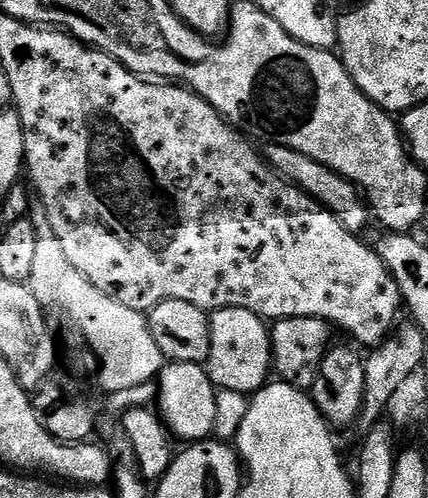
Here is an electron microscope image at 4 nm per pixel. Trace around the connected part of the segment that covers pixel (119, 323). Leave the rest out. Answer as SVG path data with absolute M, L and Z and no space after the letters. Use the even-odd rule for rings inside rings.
M41 204L32 205L29 211L32 224L37 228L37 249L33 251L33 272L29 279L31 290L37 296L37 300L48 311L60 310L73 325L79 329L79 334L88 342L90 353L94 354L98 365L103 365L103 371L99 374L99 382L111 394L127 394L138 386L147 386L156 381L157 375L165 365L165 359L161 348L157 348L157 340L153 340L153 332L148 315L141 310L125 308L125 304L117 304L117 300L105 296L101 288L93 288L73 263L65 256L61 248L61 240L53 233L53 224L49 224L49 216Z

